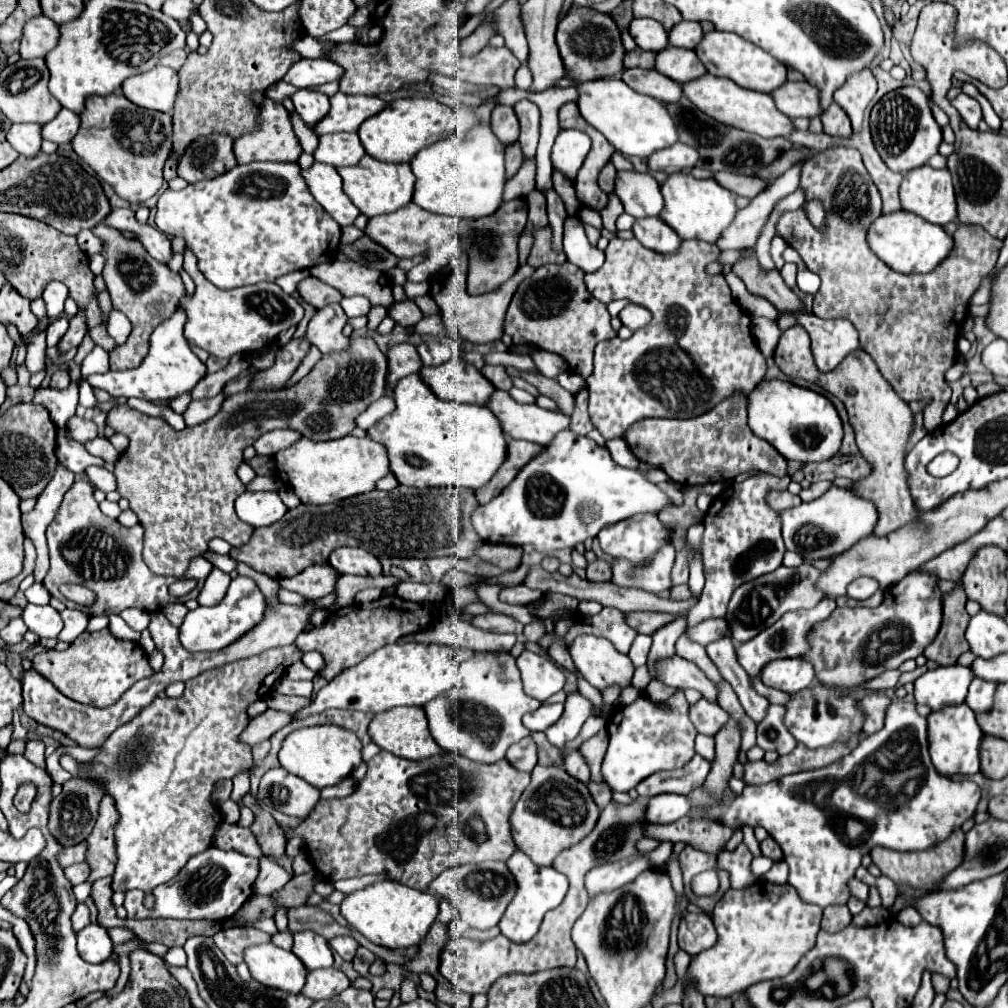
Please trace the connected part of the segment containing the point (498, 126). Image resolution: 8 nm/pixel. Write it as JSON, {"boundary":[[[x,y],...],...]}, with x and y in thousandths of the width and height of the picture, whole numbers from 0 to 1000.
{"boundary":[[[490,106],[488,108],[488,130],[502,146],[504,146],[504,142],[514,140],[516,124],[514,124],[514,118],[512,118],[508,106]]]}

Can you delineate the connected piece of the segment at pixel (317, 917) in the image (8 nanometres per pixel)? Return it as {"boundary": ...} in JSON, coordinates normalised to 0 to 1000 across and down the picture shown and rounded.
{"boundary":[[[300,898],[294,902],[286,902],[286,924],[288,926],[296,926],[308,922],[319,930],[323,930],[325,934],[335,930],[335,928],[349,928],[359,939],[365,939],[369,943],[369,934],[361,932],[361,928],[353,926],[349,920],[337,920],[323,904],[319,904],[317,900],[308,900],[308,898]]]}

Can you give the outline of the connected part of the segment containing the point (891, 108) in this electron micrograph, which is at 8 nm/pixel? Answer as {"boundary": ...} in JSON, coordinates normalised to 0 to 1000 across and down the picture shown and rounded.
{"boundary":[[[909,84],[879,92],[865,108],[863,130],[871,154],[879,166],[889,172],[899,172],[903,168],[915,166],[925,154],[931,152],[931,146],[935,142],[935,128],[923,112],[921,96]]]}

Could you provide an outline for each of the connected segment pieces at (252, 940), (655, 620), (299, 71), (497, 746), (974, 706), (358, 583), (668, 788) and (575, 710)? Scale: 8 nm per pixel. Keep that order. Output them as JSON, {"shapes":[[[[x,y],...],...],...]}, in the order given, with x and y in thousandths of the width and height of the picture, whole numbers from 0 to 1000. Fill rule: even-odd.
{"shapes":[[[[224,920],[211,929],[212,936],[233,958],[240,955],[242,941],[254,936],[266,936],[268,928],[252,920]]],[[[623,608],[621,616],[627,624],[631,624],[633,628],[639,630],[647,630],[649,626],[653,626],[655,622],[659,622],[659,618],[663,618],[663,614],[671,614],[671,610],[665,608]]],[[[298,59],[294,61],[280,80],[296,88],[313,86],[327,80],[337,80],[341,68],[327,59]]],[[[500,646],[470,648],[468,654],[456,660],[456,670],[456,684],[446,684],[421,699],[427,729],[438,743],[456,747],[468,755],[496,755],[508,737],[526,729],[518,719],[518,709],[534,703],[536,695],[520,688],[512,654]]],[[[968,672],[968,674],[964,676],[964,680],[962,680],[962,686],[960,686],[960,691],[958,691],[958,699],[960,699],[966,707],[980,705],[980,701],[984,701],[984,697],[986,697],[988,682],[990,682],[990,678],[976,676],[976,674],[970,674],[970,672]]],[[[339,570],[333,578],[333,588],[335,588],[335,600],[337,602],[343,602],[347,598],[351,598],[351,590],[359,584],[365,584],[365,582],[377,582],[377,584],[383,584],[383,582],[389,582],[389,580],[395,580],[397,574],[389,572],[389,570],[375,570],[375,572],[357,572],[357,570]]],[[[688,749],[688,753],[685,753],[677,763],[645,769],[637,777],[633,777],[631,785],[633,789],[643,791],[643,793],[649,789],[657,789],[657,787],[683,789],[687,783],[698,777],[702,765],[704,765],[704,755],[700,755],[694,749]]],[[[575,686],[563,688],[562,697],[560,697],[558,713],[554,713],[548,721],[544,721],[544,725],[540,725],[544,735],[550,741],[554,741],[560,749],[562,733],[571,733],[579,715],[585,711],[585,707],[587,707],[587,697]]]]}

